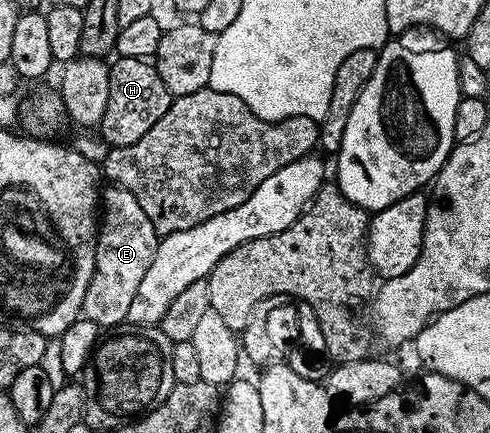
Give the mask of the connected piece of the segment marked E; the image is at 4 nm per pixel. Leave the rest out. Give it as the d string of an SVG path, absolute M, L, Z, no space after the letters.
M108 185L101 194L99 237L95 240L95 271L89 280L89 288L85 288L81 317L100 328L115 326L118 322L126 323L133 296L137 296L137 288L149 264L153 264L159 240L160 235L155 233L153 224L149 224L149 216L145 216L141 204L137 204L137 196L120 186Z

